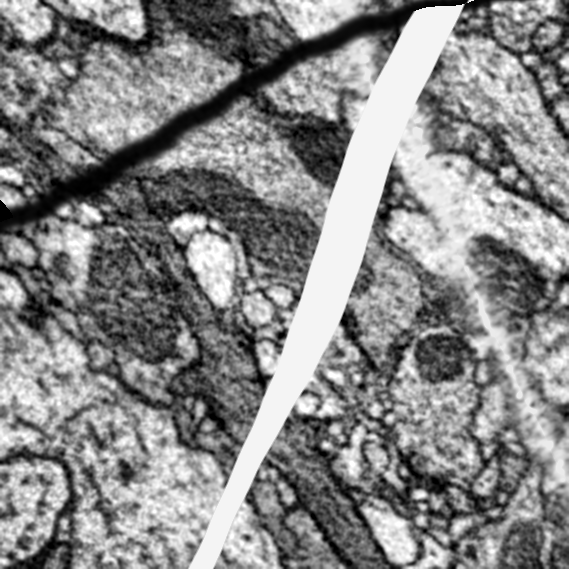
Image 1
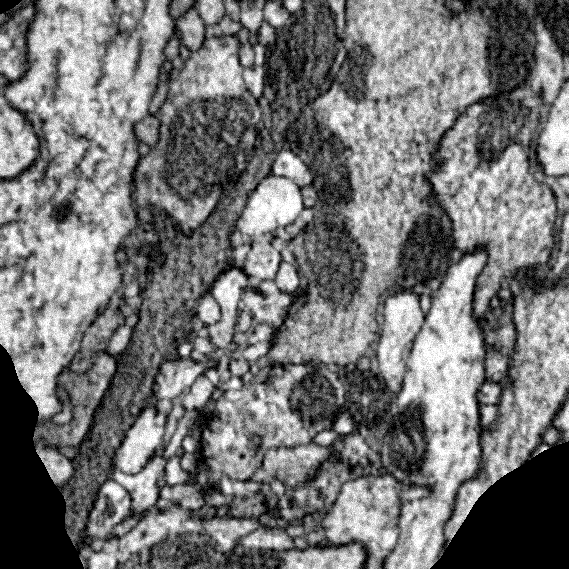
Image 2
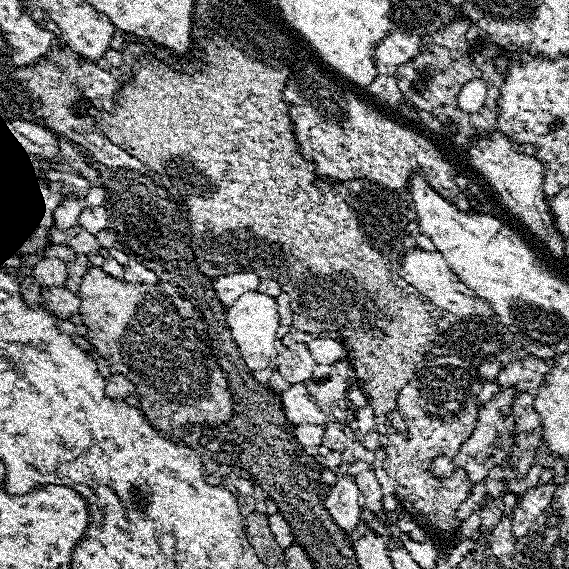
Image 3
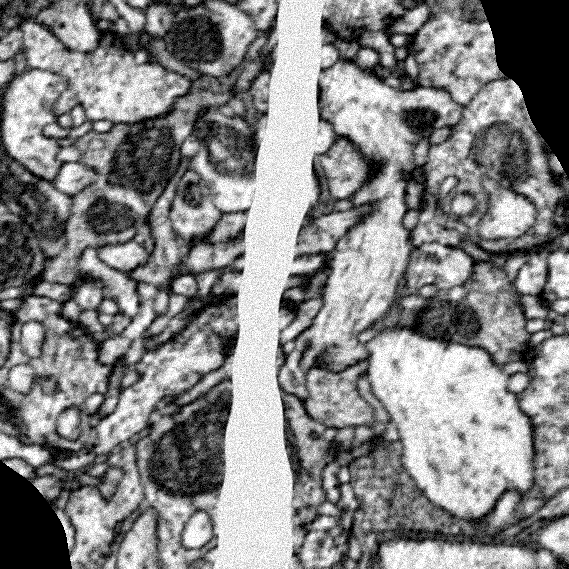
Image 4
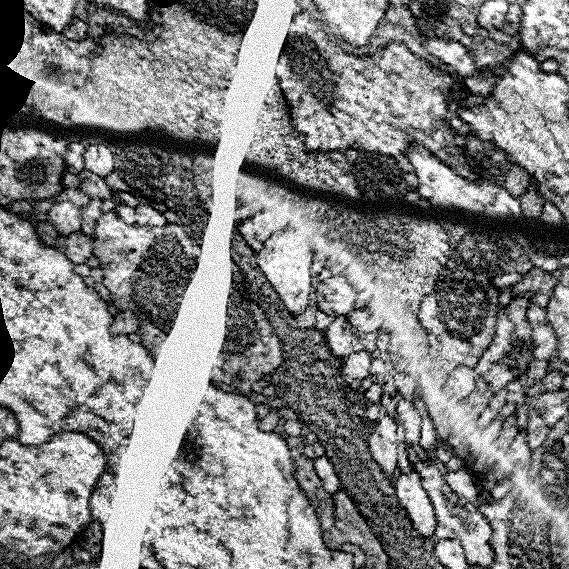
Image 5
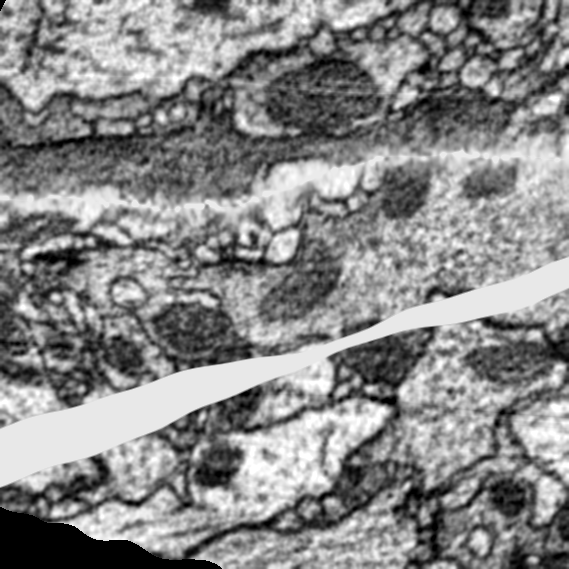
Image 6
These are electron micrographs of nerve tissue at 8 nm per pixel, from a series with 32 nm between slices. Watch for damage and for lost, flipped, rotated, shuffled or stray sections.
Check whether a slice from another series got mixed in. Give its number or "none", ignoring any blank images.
4

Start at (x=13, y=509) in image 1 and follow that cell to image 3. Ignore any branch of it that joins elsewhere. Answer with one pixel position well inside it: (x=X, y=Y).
(x=12, y=548)

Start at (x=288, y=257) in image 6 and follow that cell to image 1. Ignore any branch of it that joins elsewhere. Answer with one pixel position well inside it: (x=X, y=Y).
(x=280, y=295)

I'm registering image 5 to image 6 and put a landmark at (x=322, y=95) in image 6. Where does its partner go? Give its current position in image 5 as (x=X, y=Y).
(x=173, y=295)

